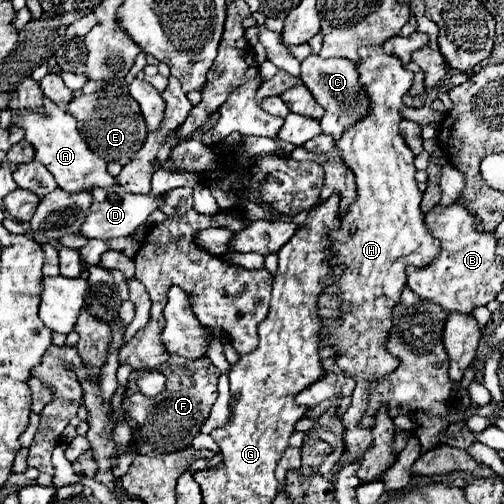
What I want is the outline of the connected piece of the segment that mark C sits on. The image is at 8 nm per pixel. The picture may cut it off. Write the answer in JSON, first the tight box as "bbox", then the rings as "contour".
{"bbox":[301,56,367,140],"contour":[[[309,56],[301,62],[301,80],[313,94],[313,98],[323,106],[325,114],[319,120],[325,134],[333,136],[333,140],[339,140],[339,136],[351,128],[363,112],[367,112],[367,92],[363,92],[363,86],[359,84],[359,72],[357,66],[351,60],[345,58],[319,58]]]}

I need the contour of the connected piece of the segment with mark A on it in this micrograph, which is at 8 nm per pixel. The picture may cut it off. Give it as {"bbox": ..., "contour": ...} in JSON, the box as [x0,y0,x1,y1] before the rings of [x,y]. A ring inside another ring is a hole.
{"bbox":[13,98,117,194],"contour":[[[45,98],[45,110],[47,116],[37,112],[13,112],[15,124],[25,130],[25,140],[35,148],[35,160],[45,164],[45,168],[53,174],[59,188],[63,188],[69,194],[93,190],[93,188],[109,188],[117,184],[117,180],[107,172],[107,162],[101,160],[97,154],[93,154],[85,140],[79,136],[77,122],[71,120],[71,114],[59,110],[51,100]]]}

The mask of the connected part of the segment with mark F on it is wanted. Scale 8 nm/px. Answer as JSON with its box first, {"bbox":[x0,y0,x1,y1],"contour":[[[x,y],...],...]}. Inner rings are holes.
{"bbox":[123,356,221,456],"contour":[[[171,356],[165,364],[157,368],[165,374],[165,390],[153,398],[147,398],[137,388],[137,378],[131,376],[129,388],[123,398],[123,410],[129,410],[137,418],[137,428],[133,430],[135,452],[147,456],[159,456],[167,452],[177,452],[179,448],[189,448],[195,432],[201,432],[203,422],[211,414],[211,406],[217,400],[217,380],[221,372],[211,364],[209,358],[185,360],[183,356]]]}

